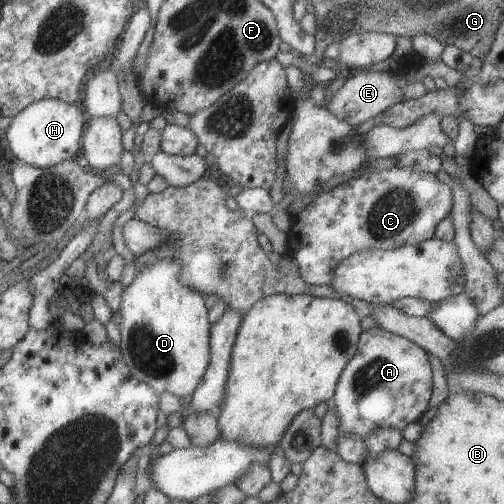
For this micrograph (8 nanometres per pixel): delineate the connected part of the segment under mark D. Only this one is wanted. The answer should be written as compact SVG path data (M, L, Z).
M169 258L166 261L153 262L153 264L149 264L149 266L145 266L145 268L141 268L139 272L136 272L133 281L129 286L124 286L121 292L121 302L119 302L119 318L121 318L121 322L119 322L118 329L121 335L121 340L119 340L120 354L123 360L123 363L127 368L129 368L130 374L139 382L143 384L147 384L155 394L160 396L161 394L173 394L173 396L177 396L179 398L179 403L183 398L187 395L192 394L195 390L195 386L199 385L203 378L203 374L207 368L207 364L209 362L209 330L210 323L207 318L207 310L204 304L204 296L201 296L199 292L195 292L195 290L189 290L187 286L181 286L179 284L179 262L175 260L175 258Z

